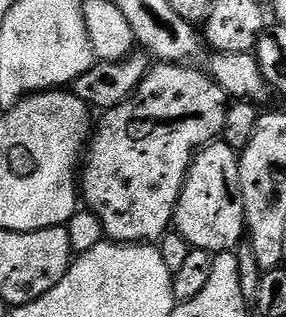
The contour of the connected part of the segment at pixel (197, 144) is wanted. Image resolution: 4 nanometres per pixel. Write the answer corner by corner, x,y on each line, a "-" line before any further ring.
161,63
146,74
130,99
100,116
101,124
96,124
83,155
79,195
88,211
99,217
106,240
153,245
170,230
193,157
224,132
226,110
224,89
204,70
196,71
193,65

